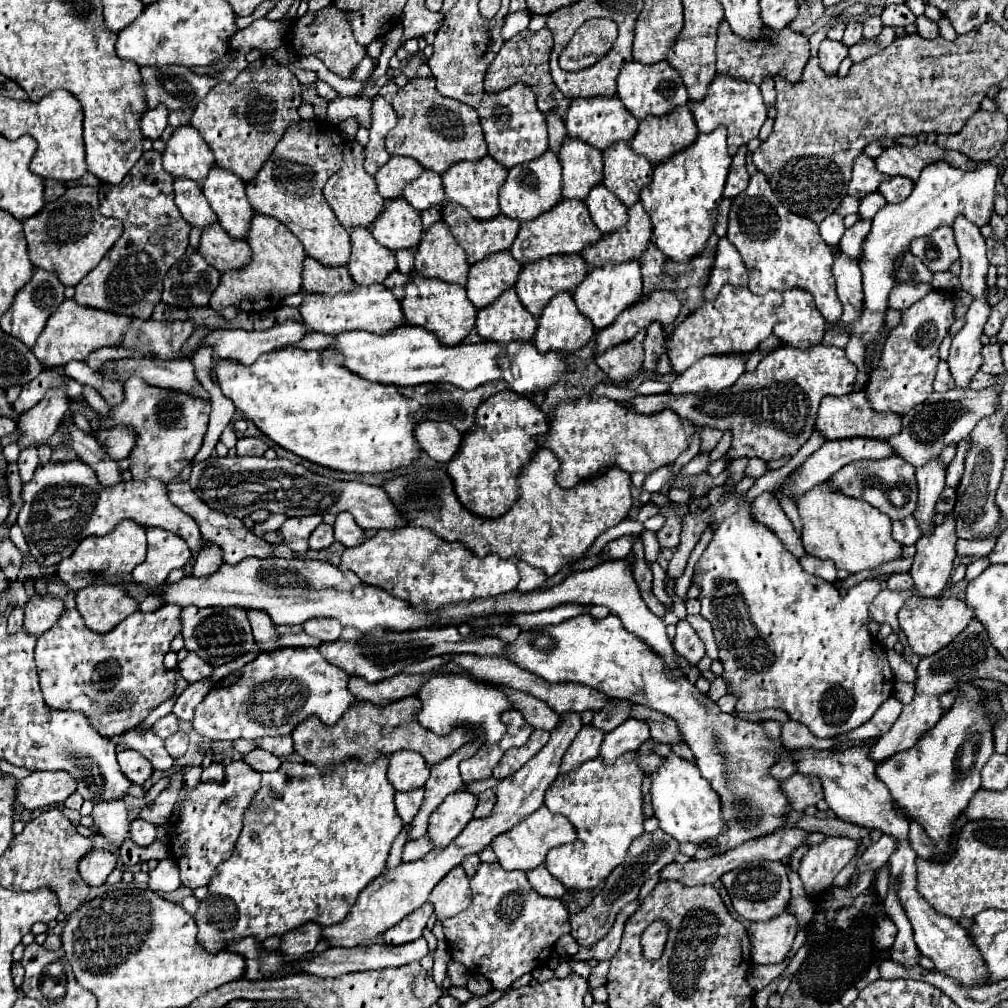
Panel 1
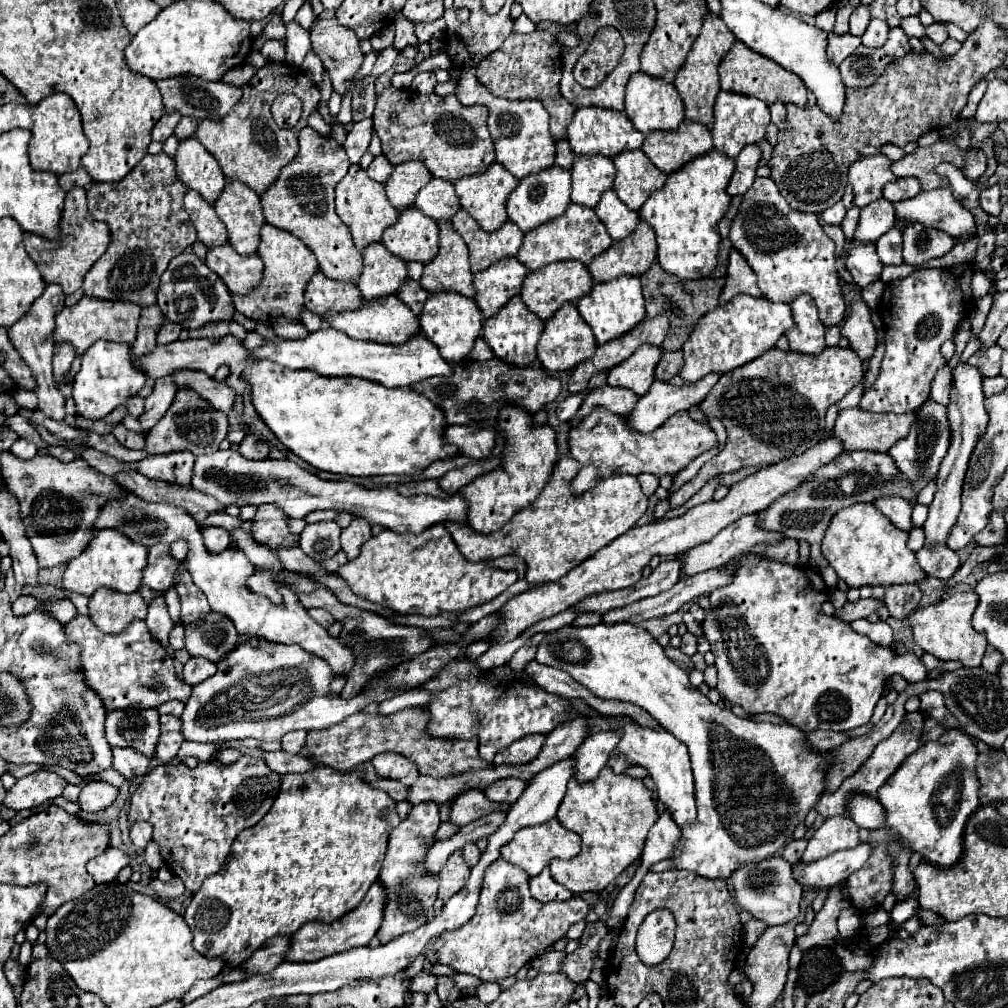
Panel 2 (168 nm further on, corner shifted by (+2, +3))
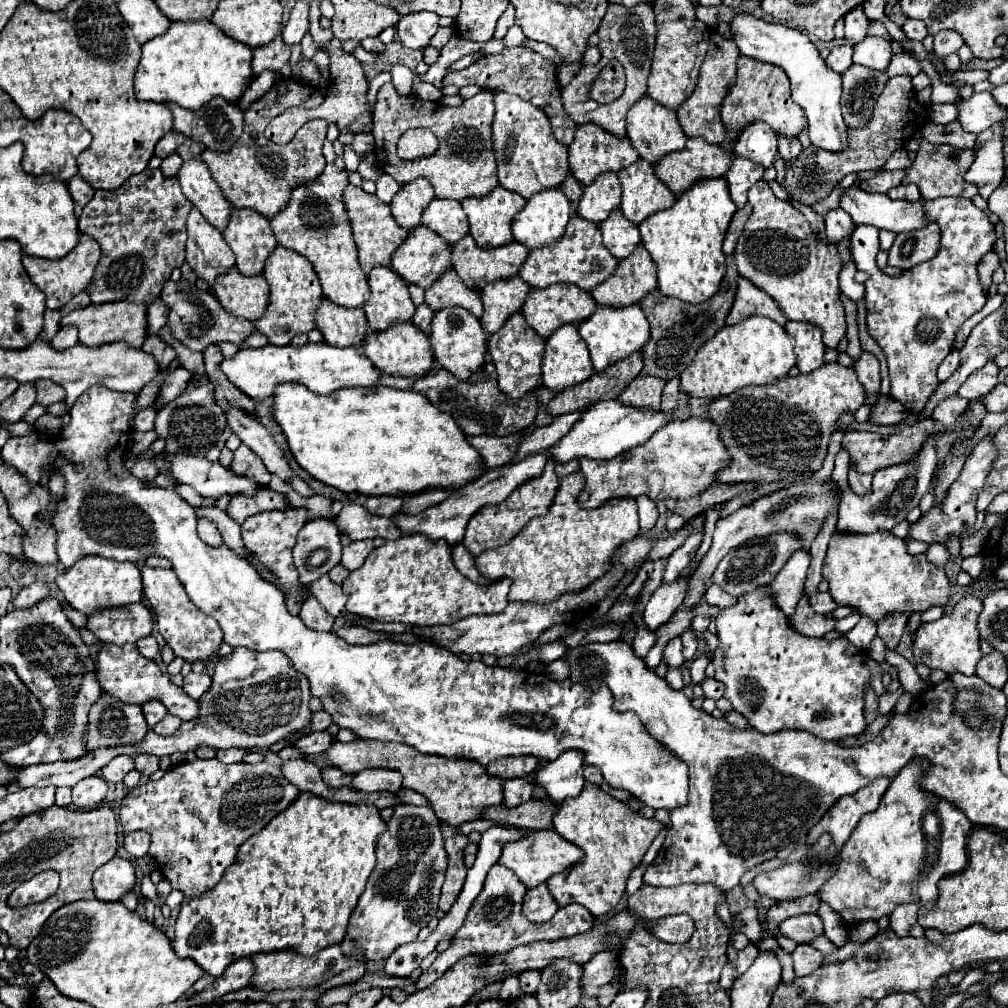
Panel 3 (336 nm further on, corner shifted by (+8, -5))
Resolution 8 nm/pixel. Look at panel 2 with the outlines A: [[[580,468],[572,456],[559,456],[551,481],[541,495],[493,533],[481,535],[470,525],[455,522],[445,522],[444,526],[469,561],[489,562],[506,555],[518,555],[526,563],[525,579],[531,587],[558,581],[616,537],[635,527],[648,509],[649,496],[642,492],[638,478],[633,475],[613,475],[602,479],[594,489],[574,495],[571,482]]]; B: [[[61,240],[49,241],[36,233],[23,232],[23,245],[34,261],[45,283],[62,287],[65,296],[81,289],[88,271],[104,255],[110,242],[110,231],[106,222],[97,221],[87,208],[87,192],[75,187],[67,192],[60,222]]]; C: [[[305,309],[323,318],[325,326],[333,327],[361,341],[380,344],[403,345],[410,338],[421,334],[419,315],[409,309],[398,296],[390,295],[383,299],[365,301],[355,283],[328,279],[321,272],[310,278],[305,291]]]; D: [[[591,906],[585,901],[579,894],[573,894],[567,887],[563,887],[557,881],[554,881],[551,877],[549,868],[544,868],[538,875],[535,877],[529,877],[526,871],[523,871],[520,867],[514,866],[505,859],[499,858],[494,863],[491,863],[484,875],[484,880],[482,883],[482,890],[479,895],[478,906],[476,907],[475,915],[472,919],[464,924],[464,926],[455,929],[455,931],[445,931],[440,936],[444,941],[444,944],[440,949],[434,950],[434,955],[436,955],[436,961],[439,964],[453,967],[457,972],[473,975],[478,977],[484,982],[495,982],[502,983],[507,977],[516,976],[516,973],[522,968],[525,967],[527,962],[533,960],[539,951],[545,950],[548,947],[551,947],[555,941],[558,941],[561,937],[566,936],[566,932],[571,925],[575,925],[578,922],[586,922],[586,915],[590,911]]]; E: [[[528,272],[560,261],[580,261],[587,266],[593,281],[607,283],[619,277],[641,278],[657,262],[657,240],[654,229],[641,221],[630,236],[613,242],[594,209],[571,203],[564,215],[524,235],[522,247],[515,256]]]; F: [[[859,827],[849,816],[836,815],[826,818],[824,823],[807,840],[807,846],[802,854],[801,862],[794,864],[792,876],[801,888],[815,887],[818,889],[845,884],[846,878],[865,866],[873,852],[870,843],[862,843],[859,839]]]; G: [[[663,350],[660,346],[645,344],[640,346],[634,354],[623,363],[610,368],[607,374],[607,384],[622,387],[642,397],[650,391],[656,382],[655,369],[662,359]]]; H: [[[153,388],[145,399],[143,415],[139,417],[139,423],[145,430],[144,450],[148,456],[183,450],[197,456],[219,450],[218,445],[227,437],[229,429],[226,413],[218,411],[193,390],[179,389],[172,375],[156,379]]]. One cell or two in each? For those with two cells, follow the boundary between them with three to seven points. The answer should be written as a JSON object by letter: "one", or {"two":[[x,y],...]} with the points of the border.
{"A":"one","B":"one","C":{"two":[[363,300],[361,305],[353,310],[329,311],[322,317]]},"D":{"two":[[531,877],[528,881],[528,890],[541,902],[565,900],[573,896]]},"E":{"two":[[613,242],[600,253],[587,266]]},"F":{"two":[[861,842],[848,849],[836,850],[822,858],[801,862]]},"G":"one","H":{"two":[[179,389],[165,413],[145,432]]}}

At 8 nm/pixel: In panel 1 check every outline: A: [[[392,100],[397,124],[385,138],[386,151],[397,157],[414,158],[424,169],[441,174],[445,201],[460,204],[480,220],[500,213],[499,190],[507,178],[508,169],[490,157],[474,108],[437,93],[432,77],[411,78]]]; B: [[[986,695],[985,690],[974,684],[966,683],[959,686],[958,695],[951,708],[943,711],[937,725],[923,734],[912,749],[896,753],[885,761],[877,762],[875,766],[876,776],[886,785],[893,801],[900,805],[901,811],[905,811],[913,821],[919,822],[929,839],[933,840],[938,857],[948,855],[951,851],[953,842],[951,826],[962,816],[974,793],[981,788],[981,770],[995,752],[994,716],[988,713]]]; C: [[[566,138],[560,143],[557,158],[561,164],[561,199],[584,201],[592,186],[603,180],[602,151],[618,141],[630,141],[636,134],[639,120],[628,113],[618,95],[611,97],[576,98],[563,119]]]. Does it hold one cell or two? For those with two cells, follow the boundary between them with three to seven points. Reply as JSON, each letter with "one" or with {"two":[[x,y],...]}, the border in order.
{"A":{"two":[[487,155],[474,160],[456,161],[441,175]]},"B":"one","C":{"two":[[567,135],[577,137],[601,151]]}}

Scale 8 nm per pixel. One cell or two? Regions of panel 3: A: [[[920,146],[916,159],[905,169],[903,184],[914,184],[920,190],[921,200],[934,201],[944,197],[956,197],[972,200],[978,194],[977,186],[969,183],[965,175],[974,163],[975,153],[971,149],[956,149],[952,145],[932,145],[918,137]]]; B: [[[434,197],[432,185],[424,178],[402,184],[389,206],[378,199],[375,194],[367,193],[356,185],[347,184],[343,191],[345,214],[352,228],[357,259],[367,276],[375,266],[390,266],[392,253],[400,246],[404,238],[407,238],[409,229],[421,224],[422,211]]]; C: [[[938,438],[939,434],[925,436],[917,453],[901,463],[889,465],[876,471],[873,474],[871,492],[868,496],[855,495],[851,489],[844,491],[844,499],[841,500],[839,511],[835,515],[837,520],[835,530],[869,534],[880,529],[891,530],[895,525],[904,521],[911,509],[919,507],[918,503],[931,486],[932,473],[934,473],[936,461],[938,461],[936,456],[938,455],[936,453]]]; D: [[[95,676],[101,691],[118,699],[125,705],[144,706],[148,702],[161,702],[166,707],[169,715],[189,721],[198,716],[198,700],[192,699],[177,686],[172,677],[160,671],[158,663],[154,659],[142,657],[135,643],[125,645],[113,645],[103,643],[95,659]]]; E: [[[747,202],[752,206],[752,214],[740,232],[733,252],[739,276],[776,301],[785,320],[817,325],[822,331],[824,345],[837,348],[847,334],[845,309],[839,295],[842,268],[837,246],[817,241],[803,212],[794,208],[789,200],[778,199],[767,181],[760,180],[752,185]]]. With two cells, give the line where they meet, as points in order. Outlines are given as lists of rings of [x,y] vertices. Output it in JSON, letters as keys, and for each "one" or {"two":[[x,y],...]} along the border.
{"A":"one","B":{"two":[[389,205],[393,218],[408,230]]},"C":"one","D":"one","E":"one"}

